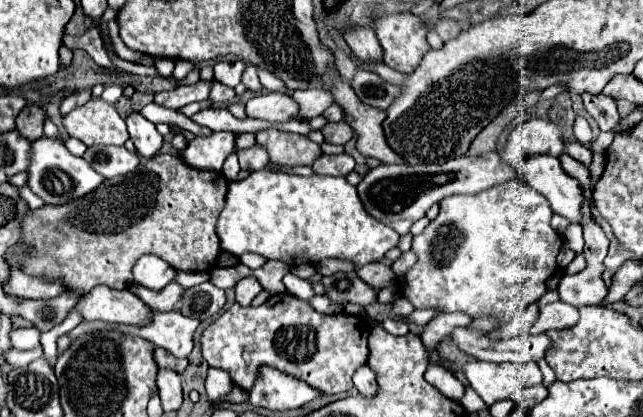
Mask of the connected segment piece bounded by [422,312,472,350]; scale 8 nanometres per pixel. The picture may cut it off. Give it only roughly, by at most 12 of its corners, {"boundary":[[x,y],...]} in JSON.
{"boundary":[[462,312],[436,316],[424,330],[422,342],[436,350],[454,326],[468,326],[472,318]]}

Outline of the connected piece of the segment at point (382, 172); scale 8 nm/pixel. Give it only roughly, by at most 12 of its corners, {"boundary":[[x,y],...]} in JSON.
{"boundary":[[498,152],[382,164],[358,184],[368,214],[404,236],[442,198],[520,176]]}

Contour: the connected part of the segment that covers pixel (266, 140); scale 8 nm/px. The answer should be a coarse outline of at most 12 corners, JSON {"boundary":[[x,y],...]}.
{"boundary":[[256,132],[270,160],[310,166],[322,152],[308,136]]}

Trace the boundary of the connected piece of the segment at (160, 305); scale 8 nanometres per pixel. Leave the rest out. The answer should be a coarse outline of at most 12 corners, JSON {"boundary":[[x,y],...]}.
{"boundary":[[170,282],[162,290],[140,286],[138,298],[156,310],[172,310],[184,286]]}

